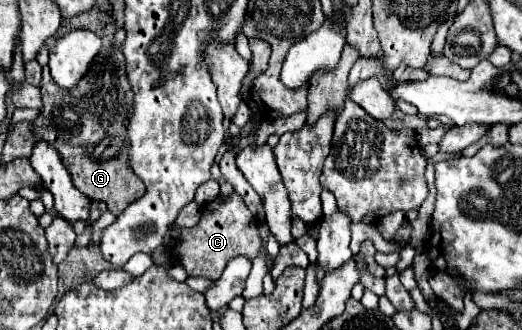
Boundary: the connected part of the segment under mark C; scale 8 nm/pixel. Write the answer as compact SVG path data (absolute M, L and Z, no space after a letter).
M238 194L228 198L216 198L204 206L202 220L192 230L182 230L180 242L172 250L178 262L186 268L188 276L202 276L208 280L218 280L224 266L236 256L248 256L254 260L262 252L262 238L254 214L246 208Z

